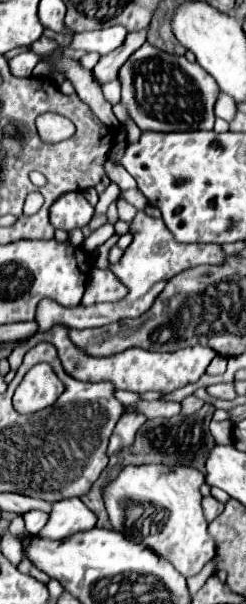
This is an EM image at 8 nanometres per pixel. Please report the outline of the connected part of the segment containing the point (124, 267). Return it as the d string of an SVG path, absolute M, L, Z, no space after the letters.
M139 211L135 215L129 233L133 235L131 245L125 249L121 261L117 265L111 265L111 271L127 285L127 289L129 289L127 297L117 303L103 303L97 307L81 307L81 305L63 307L63 305L57 305L55 301L45 299L37 307L37 317L35 317L41 325L39 331L49 329L49 325L53 325L53 323L63 323L63 325L69 325L71 329L87 329L87 327L105 327L105 325L111 325L111 323L117 323L123 319L137 319L149 311L149 307L159 297L159 293L165 289L165 285L171 277L175 277L177 273L185 271L185 269L203 265L203 263L223 265L227 259L227 253L217 243L185 245L185 243L173 241L173 235L169 233L169 229L165 229L165 223L161 219L145 215L143 211Z

